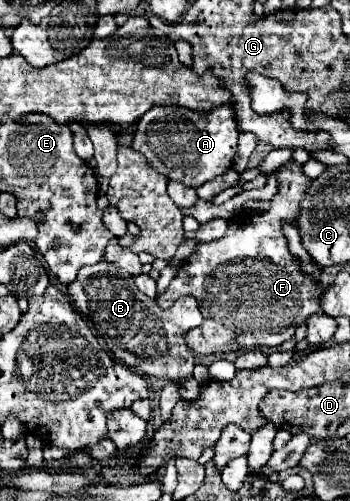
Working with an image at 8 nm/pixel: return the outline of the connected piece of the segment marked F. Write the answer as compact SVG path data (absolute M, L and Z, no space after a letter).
M290 161L278 169L280 177L280 191L272 199L272 207L266 213L256 213L242 217L228 225L222 239L200 243L196 251L188 257L188 261L178 269L176 277L172 279L168 291L160 295L156 301L160 307L170 307L180 295L192 295L200 303L200 311L204 315L204 323L184 335L184 341L188 349L192 349L198 355L212 355L212 353L230 353L238 349L250 349L250 347L274 347L282 345L284 341L294 337L294 331L300 323L304 323L310 315L320 311L320 295L318 283L314 283L308 275L304 275L294 261L294 257L288 253L286 237L282 235L282 221L294 223L298 219L298 205L312 183L308 177L302 175L300 163Z

